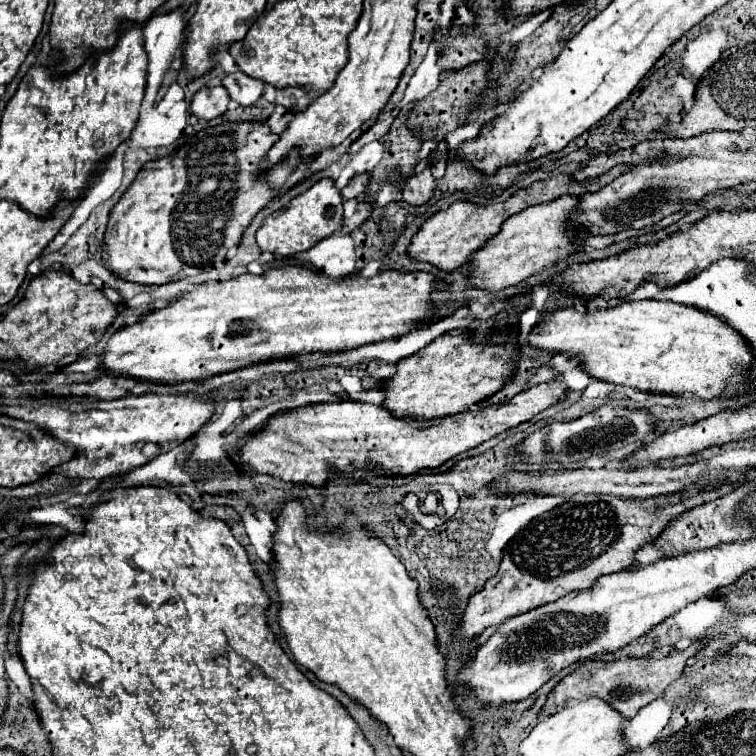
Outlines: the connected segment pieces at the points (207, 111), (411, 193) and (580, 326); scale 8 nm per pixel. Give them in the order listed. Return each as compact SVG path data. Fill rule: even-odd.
M213 86L213 88L201 88L193 100L191 100L191 112L197 118L217 118L227 110L229 104L229 92L223 86Z
M425 168L423 172L417 172L405 178L401 196L405 202L419 206L419 204L425 204L433 196L433 188L435 188L435 178L431 176L431 170Z
M621 300L617 306L585 312L565 306L543 314L545 320L527 334L529 346L581 358L583 370L593 378L643 392L693 392L705 400L747 390L743 372L753 366L753 354L737 330L709 312L675 302Z

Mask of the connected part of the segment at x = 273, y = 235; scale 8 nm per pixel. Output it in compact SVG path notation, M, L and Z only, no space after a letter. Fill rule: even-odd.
M321 178L307 192L295 196L291 206L277 210L263 220L263 226L257 230L257 244L261 250L267 250L277 256L295 256L309 250L319 240L333 234L341 228L343 222L343 198L331 178Z

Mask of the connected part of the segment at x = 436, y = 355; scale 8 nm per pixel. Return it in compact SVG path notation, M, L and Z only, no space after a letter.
M495 318L487 322L475 320L465 328L465 338L463 334L443 334L417 354L399 360L395 364L397 372L385 382L383 408L393 416L415 416L417 422L427 422L459 414L471 404L493 396L515 372L511 356L517 350L513 342L491 344L489 332L493 326Z

